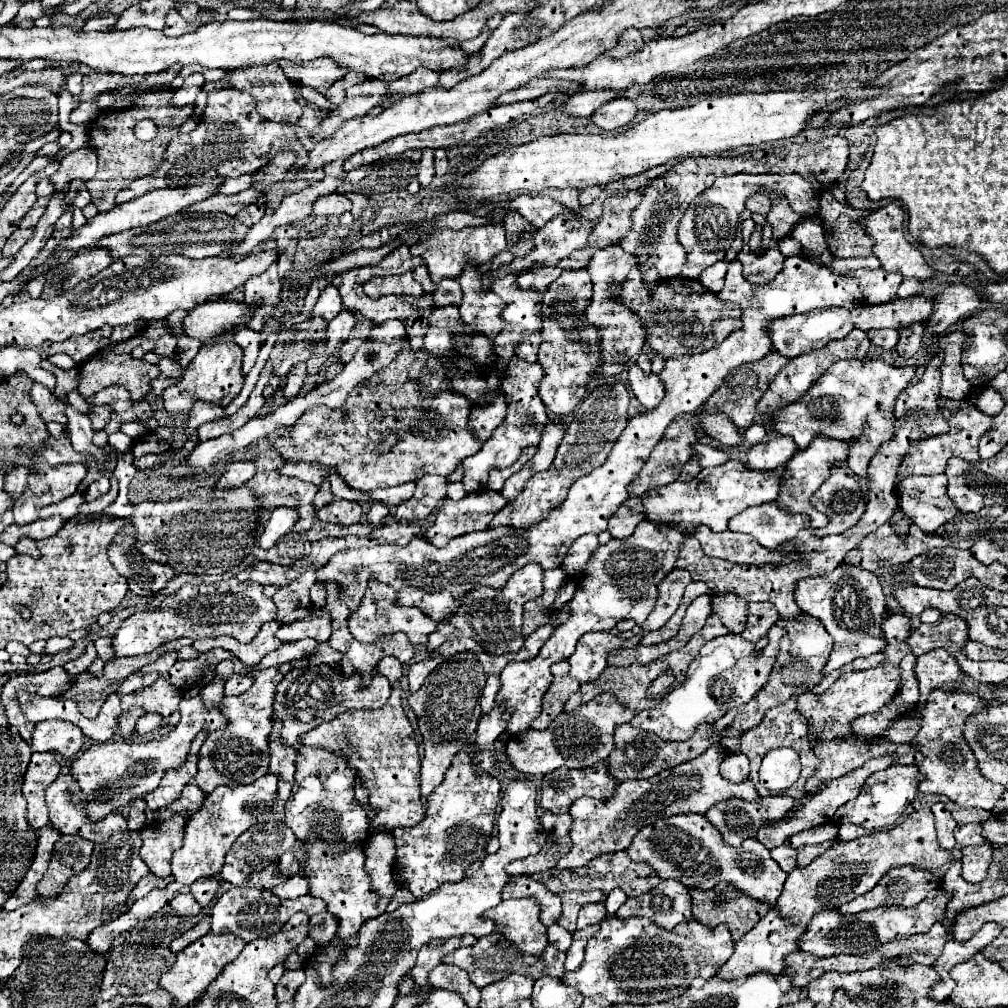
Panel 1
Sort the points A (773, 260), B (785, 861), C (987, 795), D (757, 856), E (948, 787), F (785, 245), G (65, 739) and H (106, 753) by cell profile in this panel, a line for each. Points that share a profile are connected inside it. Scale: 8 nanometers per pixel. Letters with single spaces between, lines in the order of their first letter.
A
B
C E
D
F
G
H

